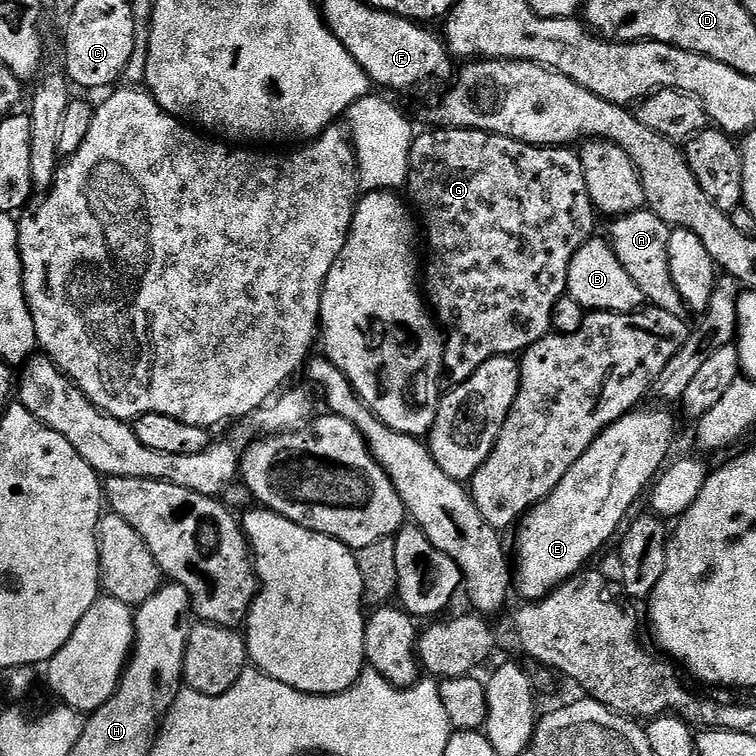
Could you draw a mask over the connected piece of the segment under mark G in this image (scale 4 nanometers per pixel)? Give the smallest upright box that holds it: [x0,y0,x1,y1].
[406,126,598,386]

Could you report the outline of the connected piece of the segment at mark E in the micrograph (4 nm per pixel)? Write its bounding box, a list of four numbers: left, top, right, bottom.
[514,407,676,602]

